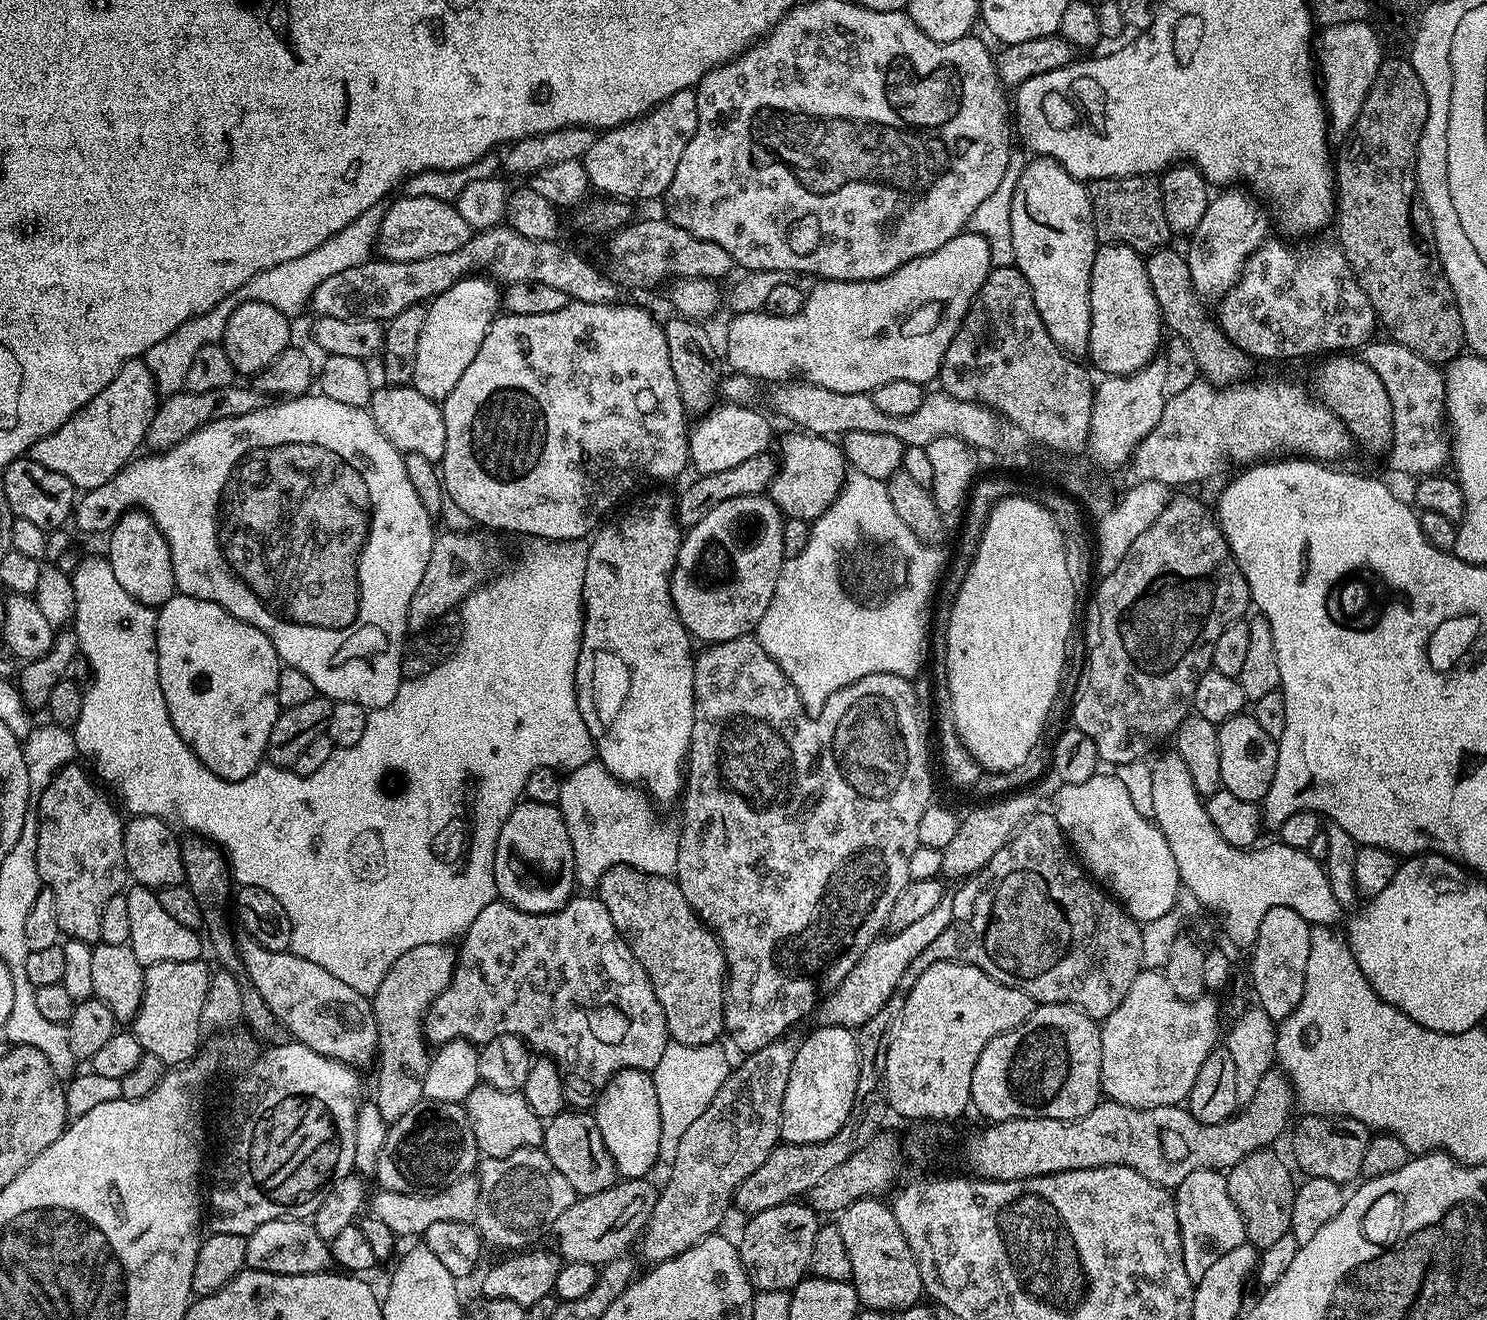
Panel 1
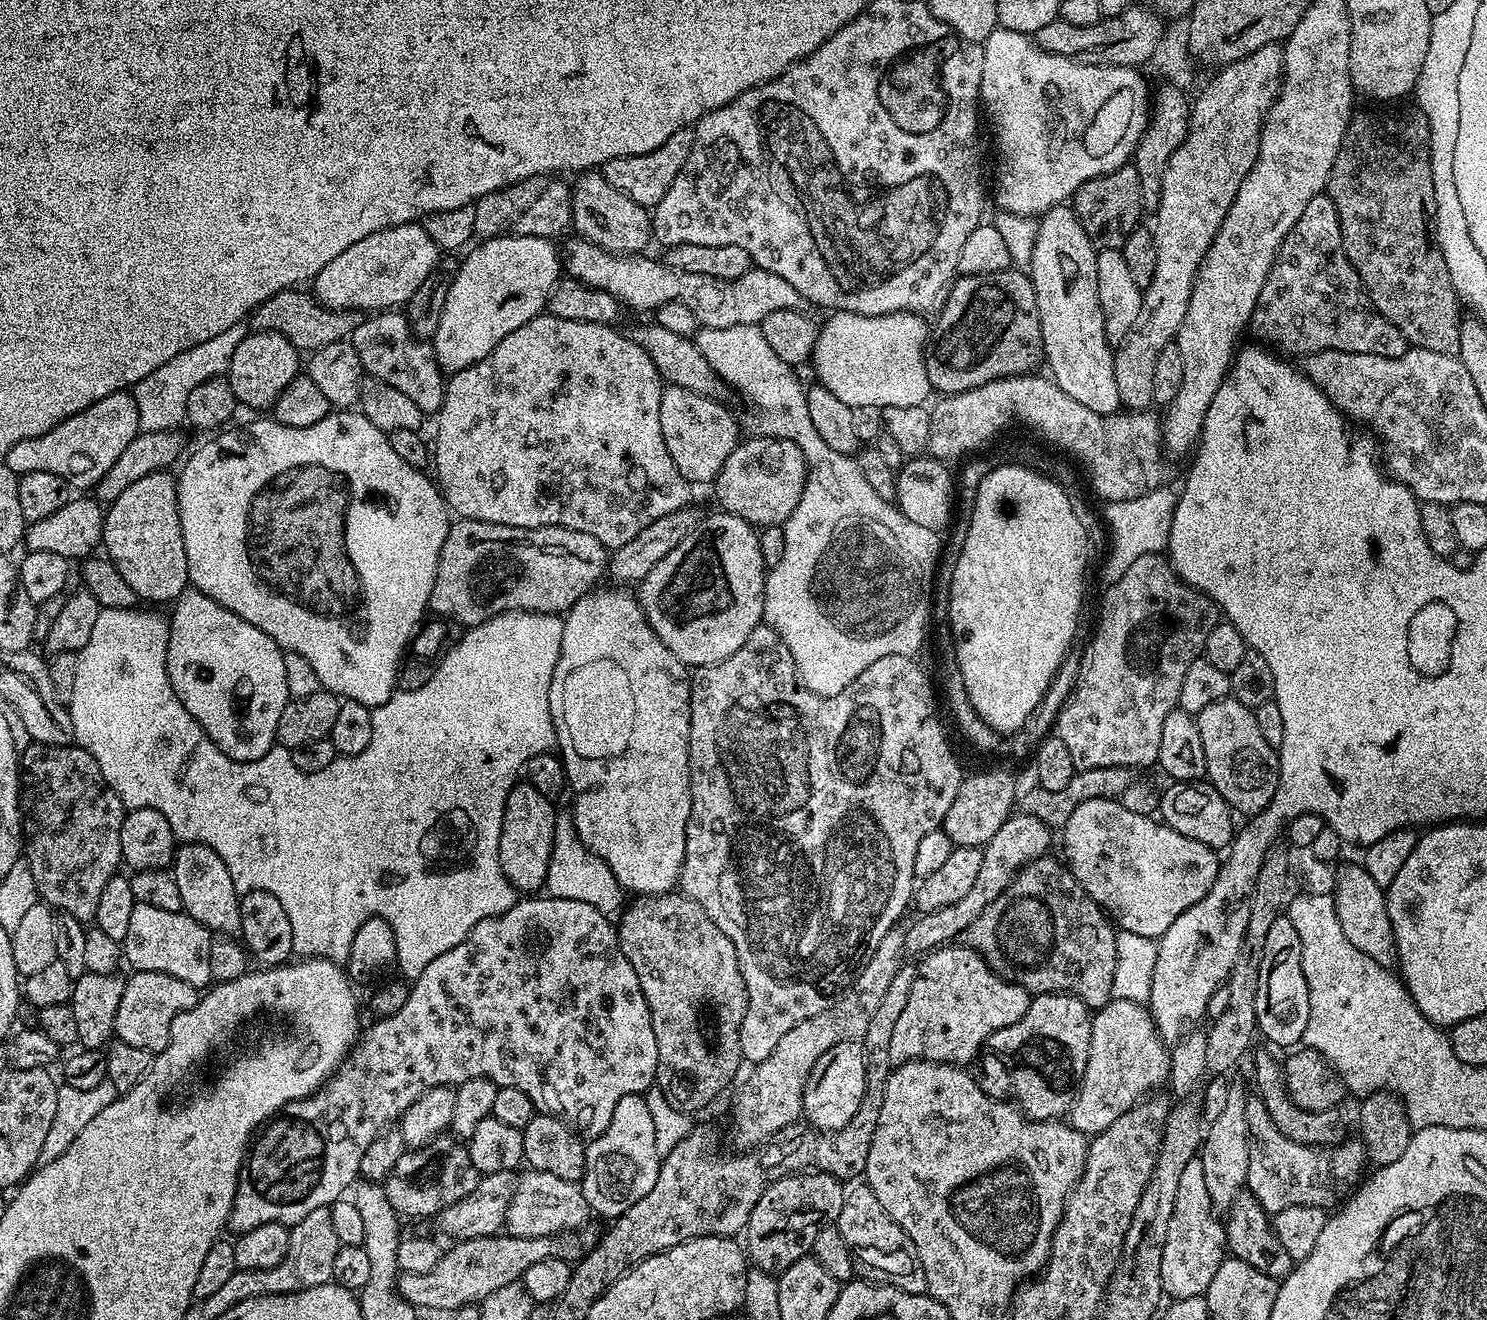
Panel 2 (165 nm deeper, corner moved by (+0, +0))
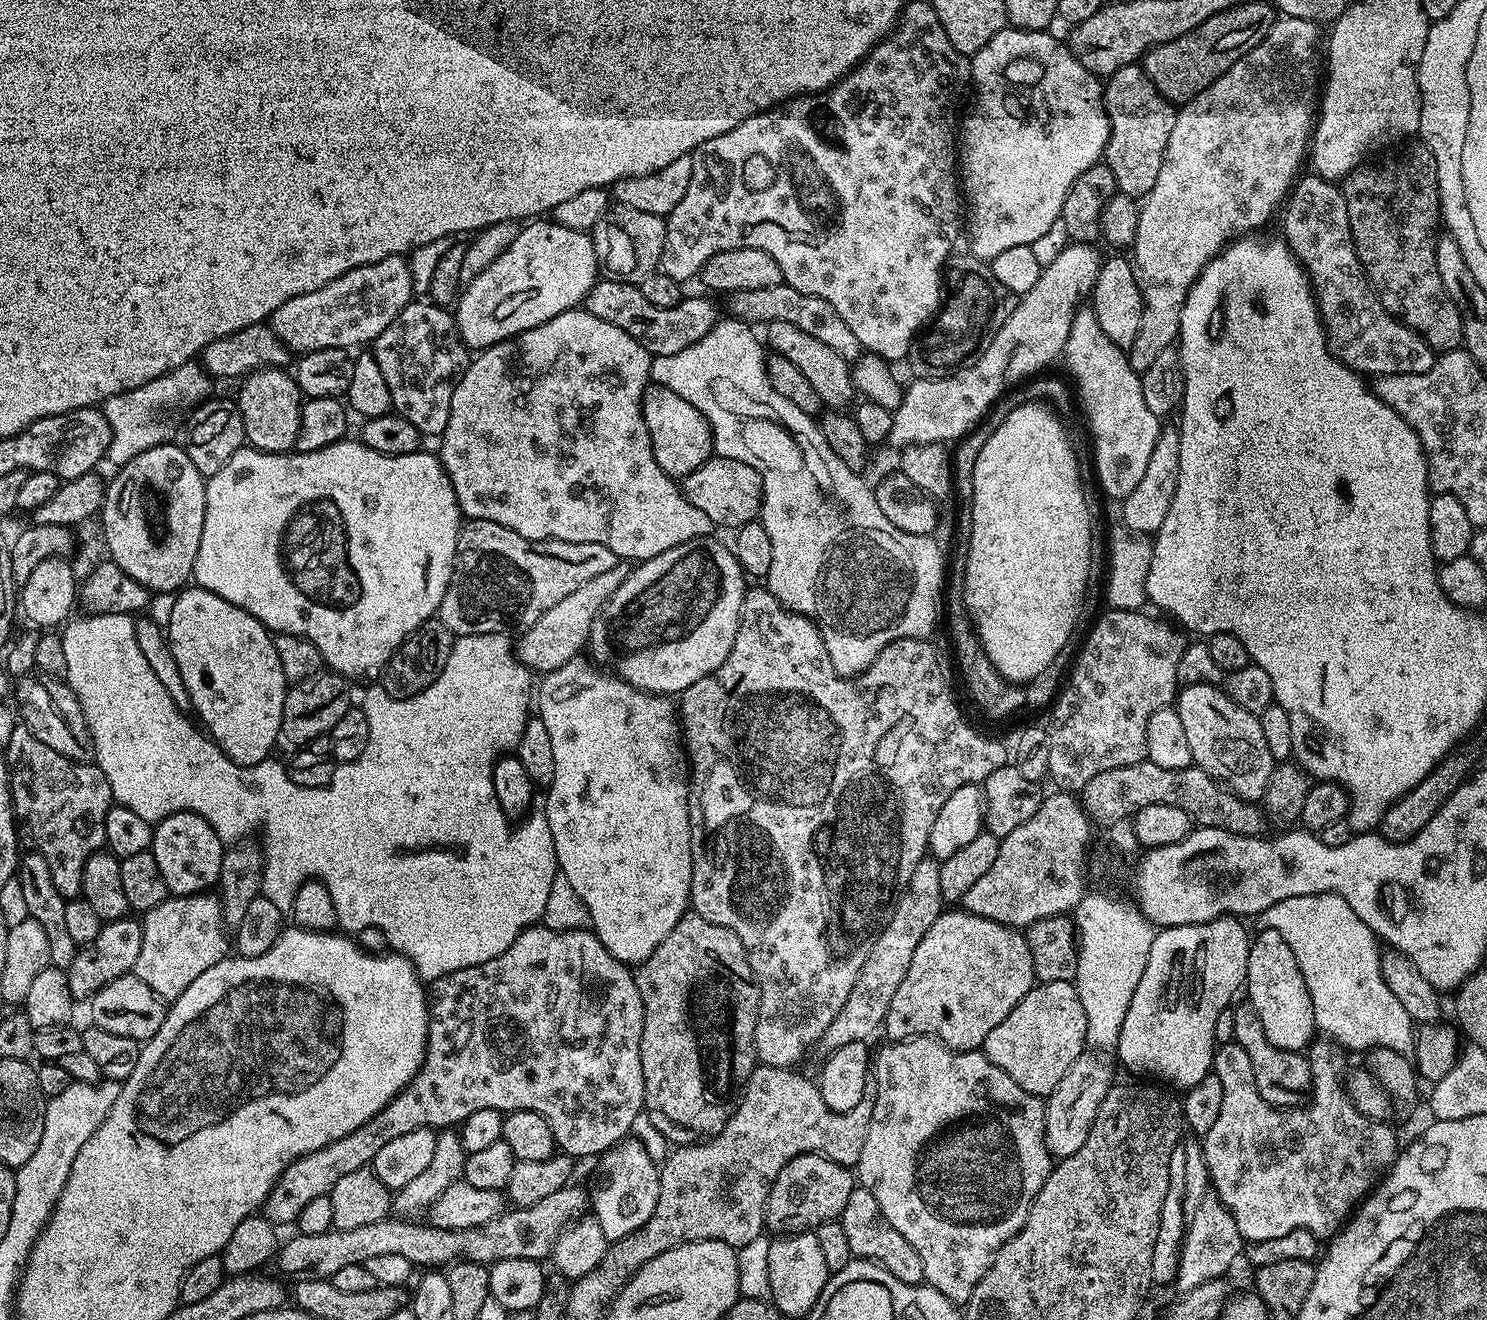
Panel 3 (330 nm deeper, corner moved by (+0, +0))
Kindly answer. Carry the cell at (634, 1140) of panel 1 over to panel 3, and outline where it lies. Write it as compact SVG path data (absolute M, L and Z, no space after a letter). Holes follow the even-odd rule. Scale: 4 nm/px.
M625 1138L614 1148L599 1157L600 1181L596 1189L590 1192L590 1212L602 1226L602 1234L611 1242L626 1238L626 1234L634 1234L638 1226L646 1226L654 1214L654 1206L658 1206L658 1190L660 1189L660 1169L650 1158L637 1138Z

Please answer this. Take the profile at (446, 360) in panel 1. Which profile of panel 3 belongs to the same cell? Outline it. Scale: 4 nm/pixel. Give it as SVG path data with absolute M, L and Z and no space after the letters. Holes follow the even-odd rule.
M548 218L525 223L518 238L510 242L510 250L463 285L454 304L460 337L469 350L483 350L534 326L542 326L542 322L550 322L550 318L566 310L581 307L601 272L588 232L579 232Z

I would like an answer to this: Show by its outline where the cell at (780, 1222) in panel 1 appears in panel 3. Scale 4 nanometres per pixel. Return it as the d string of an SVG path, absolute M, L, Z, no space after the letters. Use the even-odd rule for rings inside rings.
M819 1154L795 1156L786 1162L786 1166L782 1166L768 1195L764 1211L767 1231L776 1232L772 1234L777 1237L787 1236L814 1230L822 1222L837 1219L842 1214L846 1198L850 1198L853 1187L853 1173L845 1165Z

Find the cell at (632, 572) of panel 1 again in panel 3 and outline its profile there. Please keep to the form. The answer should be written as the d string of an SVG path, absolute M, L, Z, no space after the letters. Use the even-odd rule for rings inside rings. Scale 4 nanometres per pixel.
M577 658L566 662L558 670L547 673L538 684L538 719L546 722L546 730L550 734L550 747L554 749L554 778L547 785L548 801L542 808L542 815L550 822L550 834L554 834L554 850L556 851L556 867L559 875L574 886L588 911L591 931L623 964L635 966L641 964L678 926L678 922L690 908L692 891L692 847L690 846L690 814L688 813L688 793L690 791L690 764L686 759L686 748L682 743L682 724L678 719L677 709L673 701L666 696L658 696L650 692L642 692L633 684L627 684L615 674L605 674L591 659Z

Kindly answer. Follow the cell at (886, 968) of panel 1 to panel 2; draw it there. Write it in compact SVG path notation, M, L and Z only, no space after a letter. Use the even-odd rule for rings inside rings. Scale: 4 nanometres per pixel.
M1023 810L1009 816L1006 822L1002 822L1002 826L998 826L994 838L990 838L990 842L983 847L982 866L974 887L960 901L954 902L954 906L942 906L942 910L917 915L917 920L912 925L907 925L904 934L905 953L927 954L955 941L952 940L955 936L956 939L961 937L970 922L974 922L974 918L978 918L978 914L982 914L982 910L986 910L986 906L990 906L990 902L994 902L994 898L998 898L998 894L1006 890L1006 886L1020 869L1031 860L1037 860L1039 856L1049 855L1048 847L1052 844L1052 836L1053 829L1047 828L1038 818L1026 814Z

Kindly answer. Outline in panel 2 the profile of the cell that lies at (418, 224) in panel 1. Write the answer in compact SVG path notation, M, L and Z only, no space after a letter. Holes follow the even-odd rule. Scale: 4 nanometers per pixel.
M423 223L389 226L362 238L362 242L354 242L338 258L326 262L310 288L319 304L336 312L355 310L360 314L375 314L396 310L407 303L426 276L434 271L441 256L441 249L431 240Z

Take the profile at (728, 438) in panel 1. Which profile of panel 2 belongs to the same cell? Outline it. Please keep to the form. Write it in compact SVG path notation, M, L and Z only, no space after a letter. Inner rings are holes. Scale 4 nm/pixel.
M671 386L664 388L660 403L660 421L662 422L662 438L666 438L666 450L670 450L670 458L674 458L674 466L693 485L711 485L722 470L726 458L736 449L742 439L740 428L732 417L732 412L719 399L702 394L694 394L690 390L682 390Z

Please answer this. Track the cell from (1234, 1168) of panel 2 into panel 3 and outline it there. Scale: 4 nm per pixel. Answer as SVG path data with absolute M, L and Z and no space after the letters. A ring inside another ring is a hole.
M1215 1195L1205 1196L1198 1210L1194 1210L1194 1214L1187 1221L1184 1230L1184 1244L1180 1247L1180 1265L1174 1281L1174 1288L1177 1288L1175 1291L1183 1294L1194 1290L1194 1286L1202 1286L1202 1282L1221 1279L1225 1275L1224 1271L1239 1256L1241 1259L1245 1244L1246 1241L1240 1235L1228 1207L1216 1199Z

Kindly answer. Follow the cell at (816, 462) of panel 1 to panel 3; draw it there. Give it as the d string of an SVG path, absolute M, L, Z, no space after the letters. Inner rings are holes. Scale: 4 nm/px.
M713 455L698 470L694 470L689 476L683 477L682 491L684 497L714 526L720 524L729 530L735 530L743 526L746 522L757 519L760 515L760 504L764 501L764 490L762 488L762 478L754 466L746 466L746 462L734 462L734 458Z

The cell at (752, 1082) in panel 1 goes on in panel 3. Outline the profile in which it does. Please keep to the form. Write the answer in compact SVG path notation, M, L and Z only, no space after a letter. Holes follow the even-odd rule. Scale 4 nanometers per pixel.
M925 858L918 862L918 866L914 866L914 874L910 874L910 882L900 893L893 907L892 917L876 939L874 950L870 950L870 958L866 958L866 966L862 966L862 974L858 974L858 982L854 990L850 990L850 998L846 998L846 1006L838 1010L838 1018L834 1018L834 1022L820 1039L819 1047L824 1048L825 1053L846 1046L846 1042L871 1041L871 1036L881 1031L894 993L898 991L898 986L902 986L906 970L910 970L910 961L914 958L918 942L926 938L926 930L930 930L941 912L945 911L940 865L939 860Z

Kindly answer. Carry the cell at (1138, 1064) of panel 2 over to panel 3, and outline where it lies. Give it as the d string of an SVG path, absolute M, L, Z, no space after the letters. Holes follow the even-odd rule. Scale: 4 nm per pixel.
M1091 1054L1080 1056L1072 1063L1070 1070L1066 1070L1062 1082L1058 1082L1044 1106L1044 1140L1053 1157L1063 1158L1074 1154L1074 1150L1078 1150L1078 1146L1086 1142L1086 1134L1090 1134L1090 1126L1098 1114L1098 1106L1112 1089L1113 1083L1111 1066L1103 1064Z

